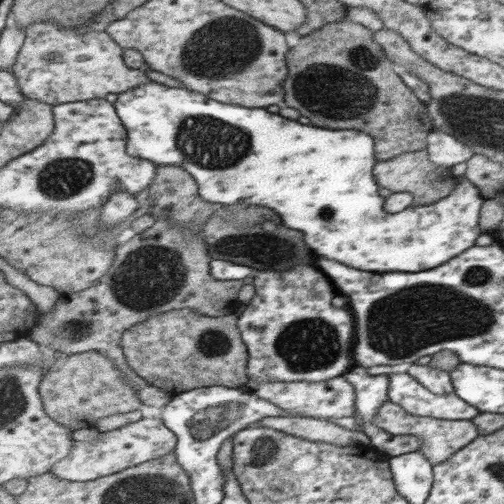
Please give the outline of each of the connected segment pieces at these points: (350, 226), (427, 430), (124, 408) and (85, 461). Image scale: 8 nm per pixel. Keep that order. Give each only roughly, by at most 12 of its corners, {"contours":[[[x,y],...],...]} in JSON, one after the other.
{"contours":[[[155,81],[127,152],[257,204],[319,256],[422,272],[473,246],[463,177],[385,214],[374,140]],[[389,400],[373,423],[415,436],[431,466],[479,435],[471,420],[413,416]],[[95,350],[62,355],[40,392],[71,432],[136,411],[143,391]],[[159,419],[74,441],[51,472],[97,480],[176,452]]]}

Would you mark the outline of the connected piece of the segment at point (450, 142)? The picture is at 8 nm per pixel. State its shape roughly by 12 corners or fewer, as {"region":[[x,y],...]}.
{"region":[[434,129],[426,137],[431,162],[451,168],[474,149]]}

